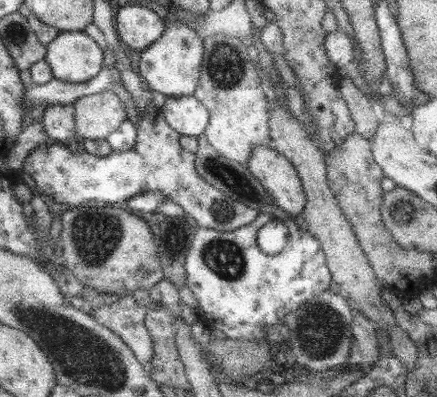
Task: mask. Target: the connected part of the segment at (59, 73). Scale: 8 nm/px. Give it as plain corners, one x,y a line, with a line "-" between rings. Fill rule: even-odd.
63,31
59,38
49,45
46,59
55,70
56,78
75,83
87,83
104,70
104,53
99,42
85,31

